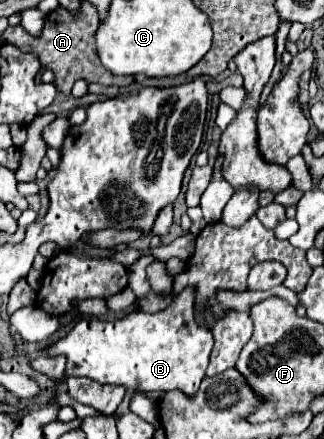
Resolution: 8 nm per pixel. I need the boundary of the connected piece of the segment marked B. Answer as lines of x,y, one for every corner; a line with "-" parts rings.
192,288
178,292
166,310
148,314
134,310
120,320
82,318
60,340
44,348
42,356
64,356
68,376
86,376
102,384
120,384
132,390
182,390
194,396
206,376
214,346
212,334
194,322

